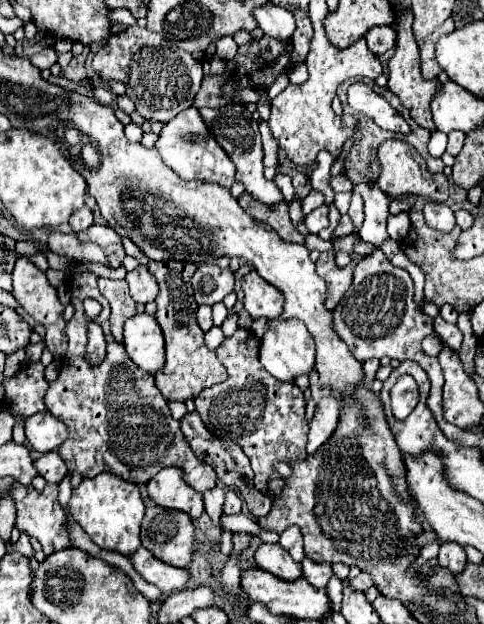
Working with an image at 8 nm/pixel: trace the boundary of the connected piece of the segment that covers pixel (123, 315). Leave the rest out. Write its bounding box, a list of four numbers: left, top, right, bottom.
[98,278,136,342]

